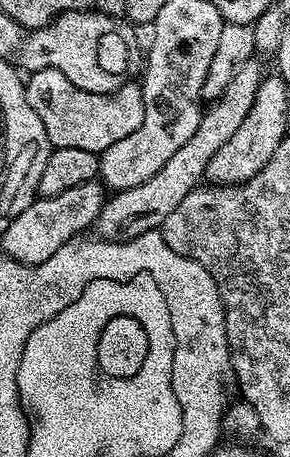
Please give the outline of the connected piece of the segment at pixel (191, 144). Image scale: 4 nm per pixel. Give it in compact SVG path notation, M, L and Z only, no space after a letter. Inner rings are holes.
M251 61L238 68L232 81L228 81L228 89L224 89L224 93L220 93L220 97L203 110L196 133L192 133L188 142L180 145L176 153L172 153L171 159L163 165L160 173L144 181L144 185L115 191L107 198L96 224L97 238L107 239L110 243L125 243L128 239L159 230L164 217L168 217L168 213L172 213L172 209L176 209L176 205L180 205L188 193L200 186L206 179L208 161L212 161L212 157L220 153L221 147L232 141L236 129L240 129L243 124L244 117L248 117L248 109L252 109L256 101L256 93L261 89L264 78L264 72L256 64L257 62Z

